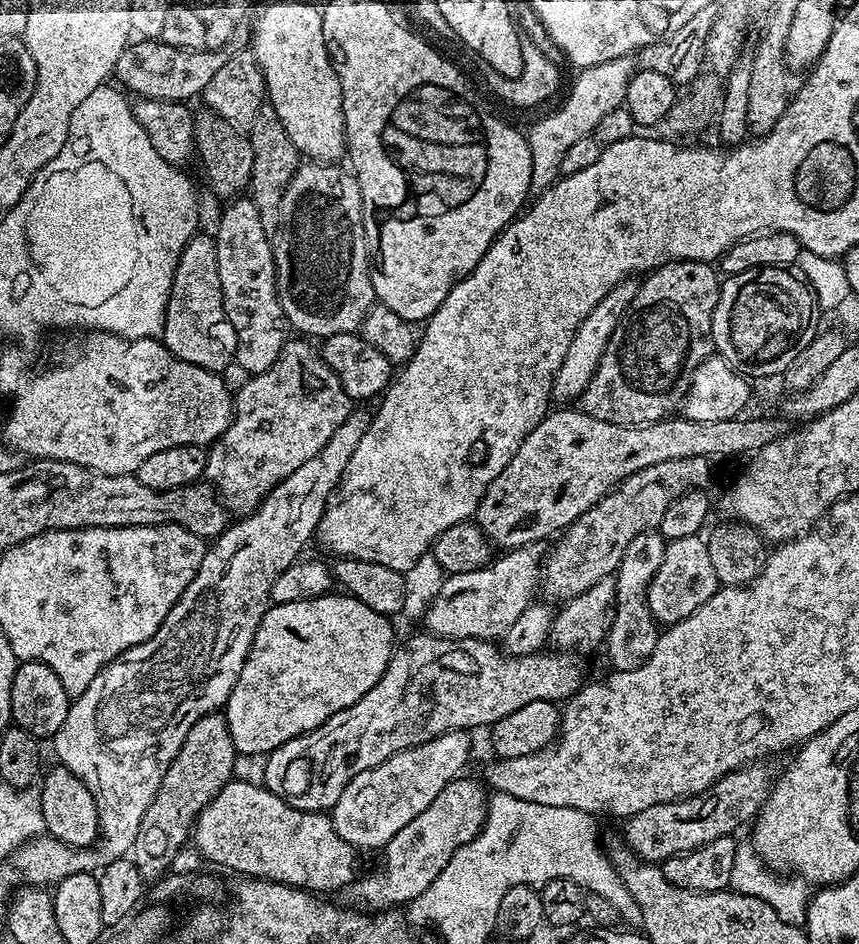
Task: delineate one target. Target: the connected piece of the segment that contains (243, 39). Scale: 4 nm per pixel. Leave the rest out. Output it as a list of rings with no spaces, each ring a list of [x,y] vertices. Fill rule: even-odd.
[[[243,22],[237,23],[234,38],[230,38],[230,42],[226,42],[226,46],[217,52],[178,50],[161,39],[140,38],[129,43],[124,49],[122,58],[118,58],[116,63],[114,76],[115,79],[120,79],[119,87],[136,98],[192,102],[195,96],[197,99],[203,93],[210,78],[214,78],[214,74],[218,74],[218,70],[222,70],[222,66],[226,66],[226,62],[234,58],[234,54],[245,51],[249,44],[250,28],[247,23],[244,25]]]

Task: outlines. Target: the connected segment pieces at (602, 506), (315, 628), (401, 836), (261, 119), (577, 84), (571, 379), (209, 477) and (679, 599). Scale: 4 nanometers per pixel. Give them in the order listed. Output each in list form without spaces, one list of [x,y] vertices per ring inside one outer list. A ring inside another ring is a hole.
[[[707,456],[674,458],[670,462],[658,462],[658,466],[646,466],[646,470],[627,476],[593,508],[586,510],[586,514],[559,533],[557,544],[547,549],[542,565],[543,591],[548,591],[553,601],[567,602],[582,594],[582,590],[590,590],[594,582],[609,579],[620,567],[626,546],[630,546],[638,534],[659,529],[662,514],[670,510],[670,502],[687,492],[709,487],[707,484],[712,472],[708,464]]]
[[[336,595],[272,604],[264,613],[242,666],[242,674],[238,674],[238,682],[234,682],[234,690],[226,705],[230,738],[237,753],[267,757],[278,746],[313,732],[322,726],[322,722],[338,714],[338,710],[354,706],[354,702],[382,678],[394,651],[393,621],[370,610],[370,606],[358,602],[358,598]]]
[[[464,779],[451,780],[442,790],[442,794],[438,794],[438,798],[434,798],[434,802],[430,802],[430,806],[422,810],[422,814],[418,814],[418,818],[413,818],[409,824],[402,826],[402,830],[398,830],[398,834],[394,834],[394,838],[390,838],[390,842],[382,849],[384,857],[373,872],[365,871],[357,875],[356,879],[340,889],[338,900],[341,905],[370,912],[383,912],[397,906],[411,905],[413,900],[417,900],[422,894],[426,894],[426,890],[430,890],[430,882],[434,882],[434,878],[438,878],[438,874],[446,870],[450,858],[454,858],[454,854],[458,854],[462,846],[469,844],[481,832],[488,817],[490,796],[485,785],[479,779],[476,779],[477,781]]]
[[[270,106],[260,109],[256,120],[250,126],[250,139],[254,150],[250,199],[258,210],[258,218],[262,218],[262,226],[271,234],[278,226],[282,194],[286,194],[286,186],[290,186],[290,178],[294,178],[300,168],[302,157],[294,142],[290,142],[278,114]]]
[[[635,55],[623,56],[610,62],[602,62],[593,68],[583,69],[580,77],[572,84],[564,105],[557,112],[544,116],[532,129],[527,129],[530,158],[532,159],[532,192],[539,194],[547,190],[560,179],[562,158],[566,158],[566,150],[574,146],[582,138],[595,133],[598,121],[609,110],[621,107],[626,98],[626,86],[632,75],[638,71],[638,60]]]
[[[626,278],[618,282],[618,286],[611,288],[602,298],[602,302],[598,302],[598,306],[594,306],[594,310],[586,314],[574,338],[570,338],[570,350],[566,350],[566,358],[562,358],[562,366],[558,366],[558,374],[552,383],[552,400],[557,405],[568,406],[579,401],[590,378],[594,378],[594,370],[598,370],[598,362],[606,350],[606,342],[610,342],[610,334],[614,334],[614,330],[620,325],[620,320],[626,314],[630,302],[634,302],[640,286],[641,281],[636,278]]]
[[[289,338],[270,370],[257,372],[245,380],[248,381],[241,386],[240,392],[238,388],[234,396],[232,424],[207,449],[208,461],[204,471],[207,483],[215,488],[224,507],[236,518],[256,511],[274,486],[294,474],[302,462],[310,462],[310,458],[314,458],[314,454],[330,442],[334,430],[346,422],[354,407],[354,401],[348,397],[346,390],[342,390],[342,382],[338,382],[338,374],[334,374],[334,370],[330,370],[320,357],[317,345],[304,338]]]
[[[703,535],[667,541],[662,554],[662,566],[658,566],[648,587],[652,619],[660,626],[676,624],[682,618],[694,614],[694,610],[698,610],[698,606],[702,606],[702,602],[710,599],[720,587],[714,566],[710,566],[708,545]]]

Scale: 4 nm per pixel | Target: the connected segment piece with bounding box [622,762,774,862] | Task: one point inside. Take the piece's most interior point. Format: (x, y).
(656, 834)

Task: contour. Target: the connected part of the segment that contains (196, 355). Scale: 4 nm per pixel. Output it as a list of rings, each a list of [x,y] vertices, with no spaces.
[[[211,235],[191,236],[178,258],[164,315],[162,343],[178,359],[211,372],[223,373],[224,367],[236,359],[236,335],[224,313],[222,282],[218,278],[218,250]]]

